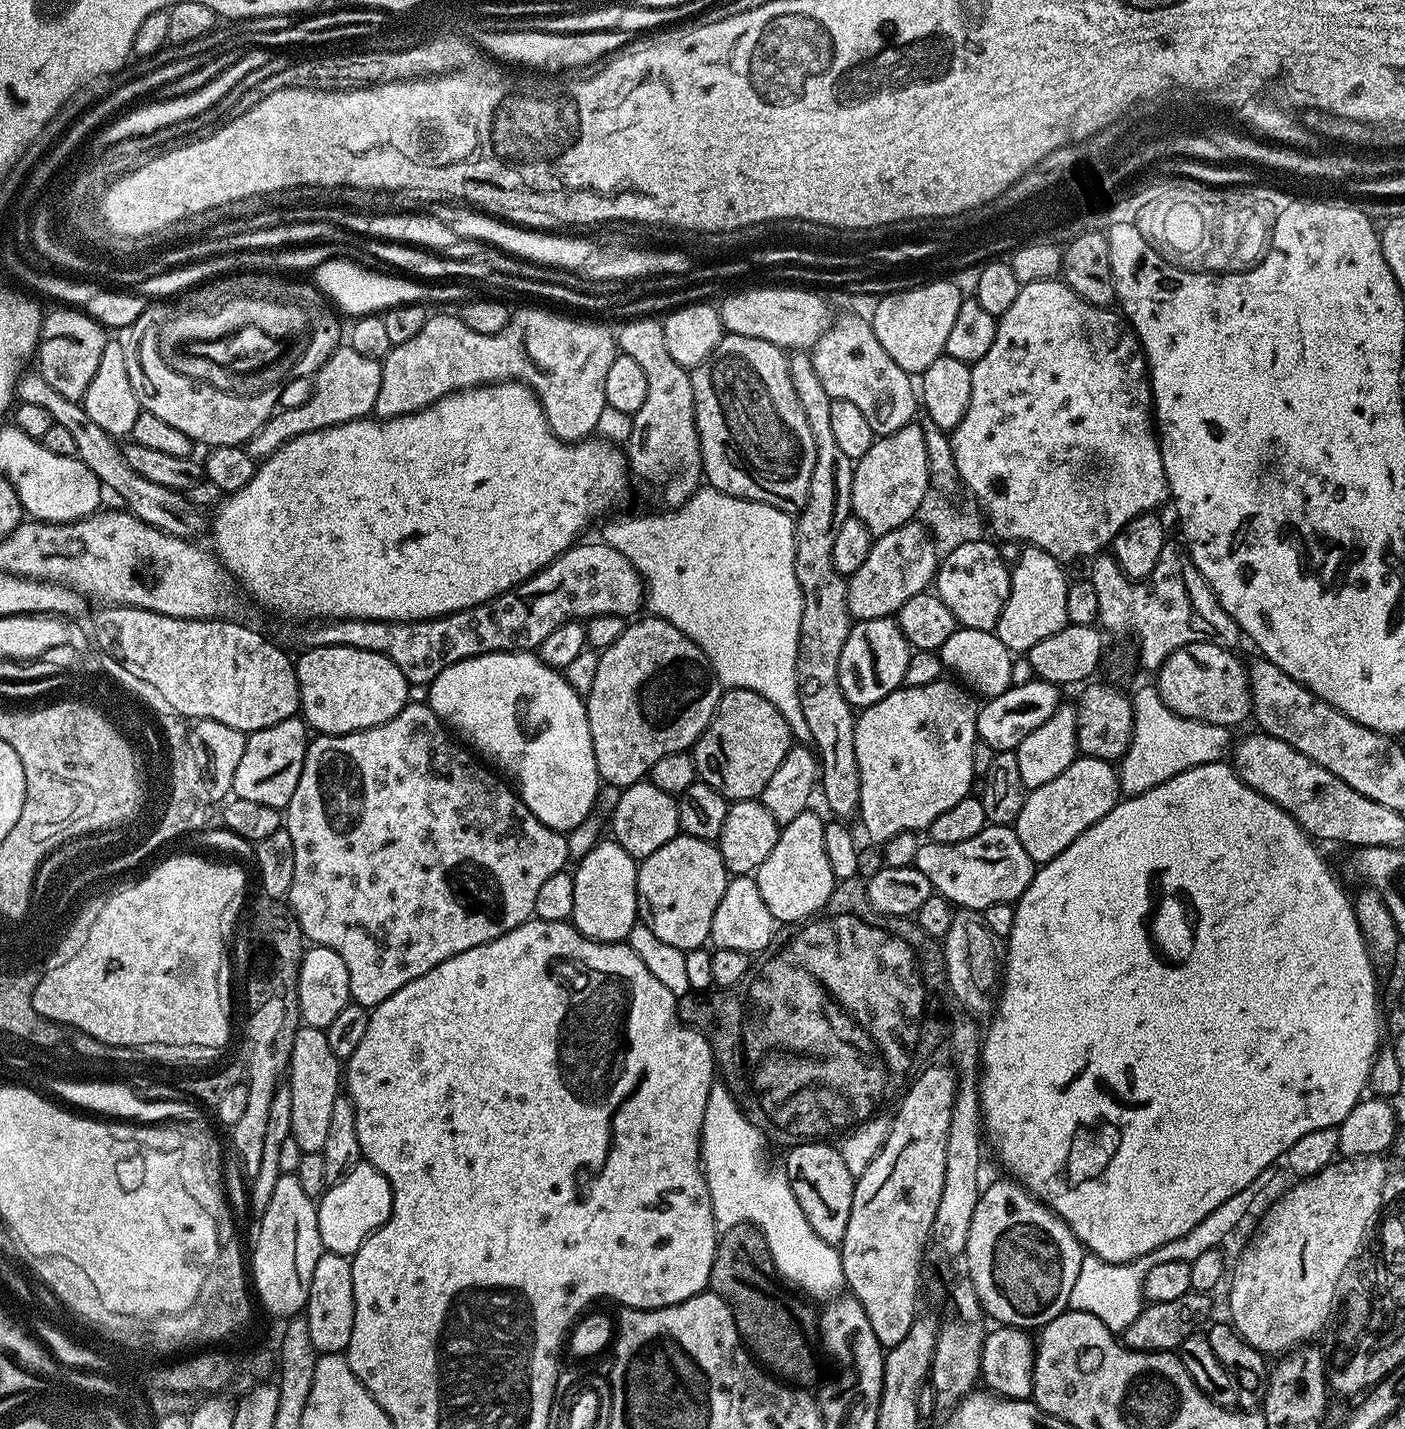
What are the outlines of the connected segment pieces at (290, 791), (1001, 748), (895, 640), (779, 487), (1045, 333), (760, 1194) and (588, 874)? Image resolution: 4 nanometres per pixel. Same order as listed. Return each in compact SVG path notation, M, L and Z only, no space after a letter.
M299 715L286 718L286 722L266 726L266 730L251 733L246 742L246 750L242 750L238 770L234 770L231 795L279 810L287 809L294 794L294 786L298 786L309 743L310 729Z
M1032 679L1025 684L1013 684L1002 694L985 699L976 713L976 735L979 743L990 746L995 752L1011 752L1062 703L1061 689L1045 680Z
M883 616L855 621L846 638L846 646L842 646L842 658L838 658L838 684L842 686L846 702L856 710L882 702L886 694L904 684L906 664L912 653L913 649L895 619Z
M726 334L718 342L716 349L699 366L691 369L690 375L694 390L694 418L700 439L704 480L707 487L717 488L719 492L725 492L743 500L757 500L789 514L798 514L802 511L810 494L810 478L814 474L816 447L814 446L814 434L810 434L810 422L806 422L806 410L802 410L802 402L798 400L798 393L794 390L794 382L790 380L788 356L785 349L774 346L770 342L762 342L762 338L746 338L745 336Z
M1060 278L1021 284L1018 298L1014 298L1010 310L1006 310L1006 314L997 319L994 342L990 342L990 350L986 350L986 354L982 354L982 358L971 365L971 369L970 406L966 406L962 422L958 422L958 426L952 429L950 437L960 483L976 495L976 500L992 527L991 535L997 541L1021 540L1021 545L1040 548L1061 562L1087 561L1101 555L1111 545L1118 530L1126 526L1126 522L1138 518L1143 512L1156 510L1164 499L1169 499L1168 475L1162 466L1158 432L1154 427L1152 385L1144 359L1144 349L1140 347L1135 332L1119 311L1099 308L1086 302L1081 296L1074 294L1074 290L1070 290Z
M713 1083L710 1098L706 1098L706 1114L702 1118L700 1159L717 1225L731 1226L745 1222L757 1225L768 1244L784 1236L784 1256L780 1256L780 1260L784 1260L784 1268L779 1275L785 1281L798 1284L809 1292L806 1293L809 1297L831 1298L843 1293L846 1285L839 1247L820 1240L818 1234L810 1230L810 1222L806 1222L806 1214L802 1214L798 1198L794 1198L787 1175L783 1171L767 1172L764 1169L768 1164L764 1144L764 1133L740 1109L728 1085Z
M604 838L594 845L575 865L574 910L570 923L586 938L603 944L627 941L638 923L636 899L637 857L630 855L615 839Z

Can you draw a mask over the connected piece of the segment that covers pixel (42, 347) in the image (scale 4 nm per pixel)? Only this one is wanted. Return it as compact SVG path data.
M56 306L53 309L52 313L49 311L45 315L40 327L40 341L36 347L34 360L35 363L40 363L37 365L42 378L46 378L46 382L50 382L50 386L54 386L54 390L58 390L58 394L62 394L62 398L83 401L86 386L90 386L94 373L98 371L98 361L102 358L102 350L106 350L110 336L104 325L84 312L79 312L76 308Z

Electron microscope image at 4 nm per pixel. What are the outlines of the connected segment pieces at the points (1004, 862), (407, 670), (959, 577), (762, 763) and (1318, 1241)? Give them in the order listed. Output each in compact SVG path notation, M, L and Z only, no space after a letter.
M988 824L974 838L953 844L924 842L916 852L914 866L926 874L932 883L932 891L944 896L957 909L983 910L995 904L1012 904L1030 886L1034 865L1026 854L1022 842L1018 842L1015 827L1006 824Z
M577 542L567 548L561 556L554 558L538 574L530 579L523 580L518 587L506 590L495 596L493 600L482 602L473 608L451 612L448 616L437 616L435 620L418 620L405 622L403 620L326 620L312 618L296 632L296 640L301 649L325 648L326 646L350 646L358 650L370 650L374 654L388 656L398 670L411 684L432 683L446 666L454 666L454 662L474 658L491 652L515 652L517 650L536 650L546 637L558 630L571 620L587 621L598 614L618 614L625 618L632 618L639 608L646 604L646 589L644 580L638 574L638 570L625 556L618 554L609 544L597 542L597 544L583 544Z
M973 538L963 540L954 550L942 556L936 570L934 591L942 598L942 602L946 602L946 606L950 606L950 614L954 614L956 623L961 628L993 631L1002 614L1002 606L1006 606L1006 598L1010 594L1012 573L1009 561L1004 561L1003 554L995 548L997 545L991 539L988 540L973 540Z
M729 688L721 695L720 704L712 716L712 721L708 723L708 729L700 735L700 739L691 749L691 754L696 763L697 777L714 790L718 790L718 794L722 794L725 800L735 802L757 799L766 782L770 782L774 770L782 766L782 758L786 758L793 746L790 726L772 703L766 702L762 694L754 694L754 690Z
M1380 1155L1337 1158L1332 1163L1327 1164L1318 1174L1296 1182L1296 1185L1281 1200L1272 1200L1269 1203L1269 1212L1261 1218L1255 1234L1250 1238L1244 1253L1230 1272L1230 1287L1228 1289L1230 1323L1242 1338L1246 1338L1246 1342L1250 1342L1250 1346L1254 1346L1265 1354L1271 1354L1271 1352L1287 1354L1294 1348L1315 1341L1312 1339L1319 1332L1325 1331L1328 1304L1332 1304L1332 1288L1336 1284L1336 1276L1340 1276L1344 1264L1348 1264L1348 1256L1356 1254L1356 1244L1360 1244L1360 1236L1364 1236L1364 1224L1368 1224L1368 1220L1372 1220L1372 1212L1376 1212L1376 1204L1380 1204L1380 1184L1382 1181L1384 1181L1384 1168L1380 1168Z

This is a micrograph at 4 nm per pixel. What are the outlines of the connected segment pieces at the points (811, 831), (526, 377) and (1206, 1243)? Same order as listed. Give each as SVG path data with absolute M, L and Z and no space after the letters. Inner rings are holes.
M815 810L798 814L794 822L781 827L774 850L766 854L766 862L762 862L762 866L754 873L758 890L762 890L762 902L770 906L770 914L781 925L807 920L824 908L832 897L832 889L838 881L826 859L825 823L825 817L820 817Z
M520 308L517 312L515 309L509 315L508 324L498 334L474 334L470 326L460 321L459 315L432 314L426 326L422 326L422 334L414 334L414 338L401 344L393 344L384 357L380 365L382 386L378 386L374 412L379 419L389 420L422 410L464 388L514 380L527 384L535 392L546 414L546 422L558 439L569 442L586 440L596 432L598 417L606 406L606 373L617 355L613 329L608 329L604 324L595 324L592 320L571 320L568 316L547 312L544 308Z
M1271 1171L1258 1174L1258 1178L1254 1178L1254 1182L1246 1186L1246 1190L1238 1190L1238 1194L1234 1194L1234 1198L1226 1198L1226 1202L1222 1202L1218 1210L1210 1210L1210 1214L1206 1214L1206 1218L1202 1218L1202 1222L1198 1222L1194 1230L1182 1234L1182 1238L1174 1238L1172 1242L1143 1255L1142 1258L1136 1258L1129 1263L1110 1263L1091 1254L1085 1255L1077 1281L1074 1282L1070 1292L1069 1307L1076 1312L1092 1314L1112 1332L1123 1333L1126 1326L1134 1322L1134 1318L1143 1308L1143 1283L1148 1271L1162 1262L1178 1260L1191 1262L1194 1258L1198 1258L1198 1254L1206 1254L1206 1250L1220 1248L1226 1234L1241 1221L1250 1205L1257 1203L1259 1196L1256 1195L1271 1182L1272 1175Z

